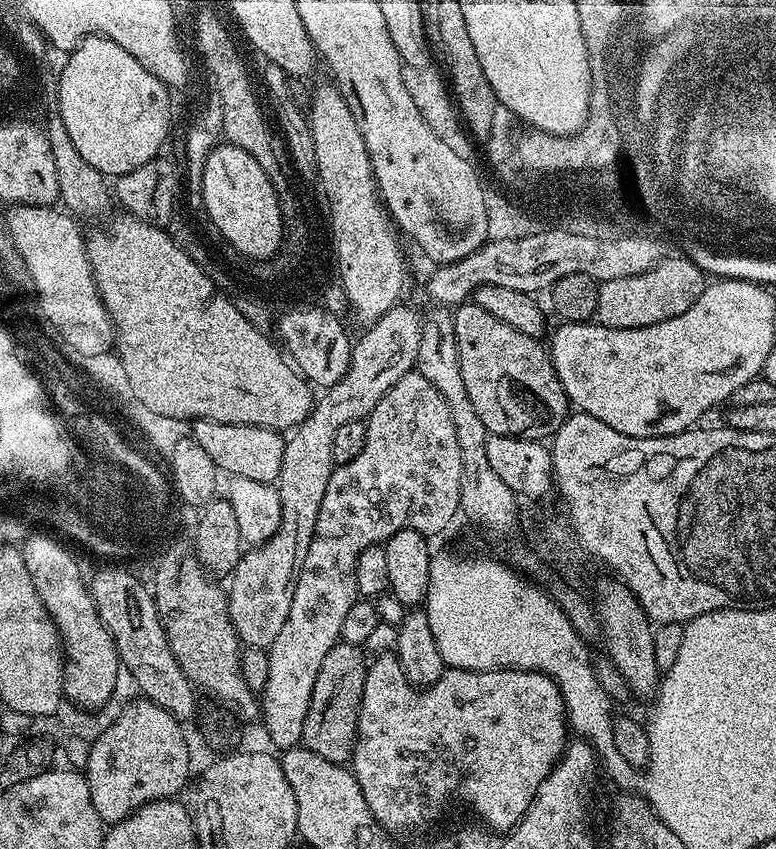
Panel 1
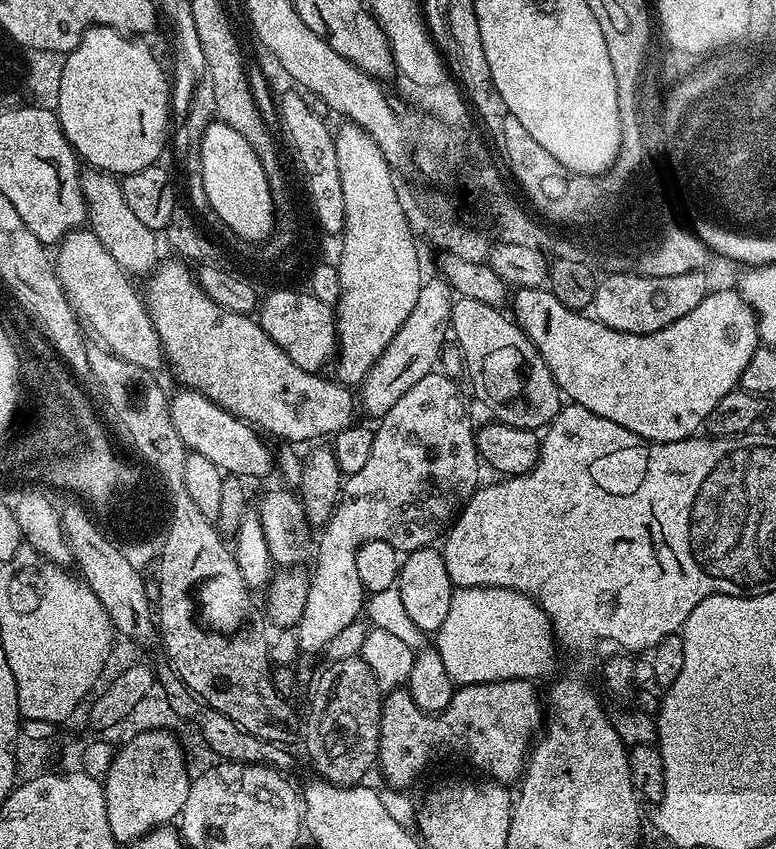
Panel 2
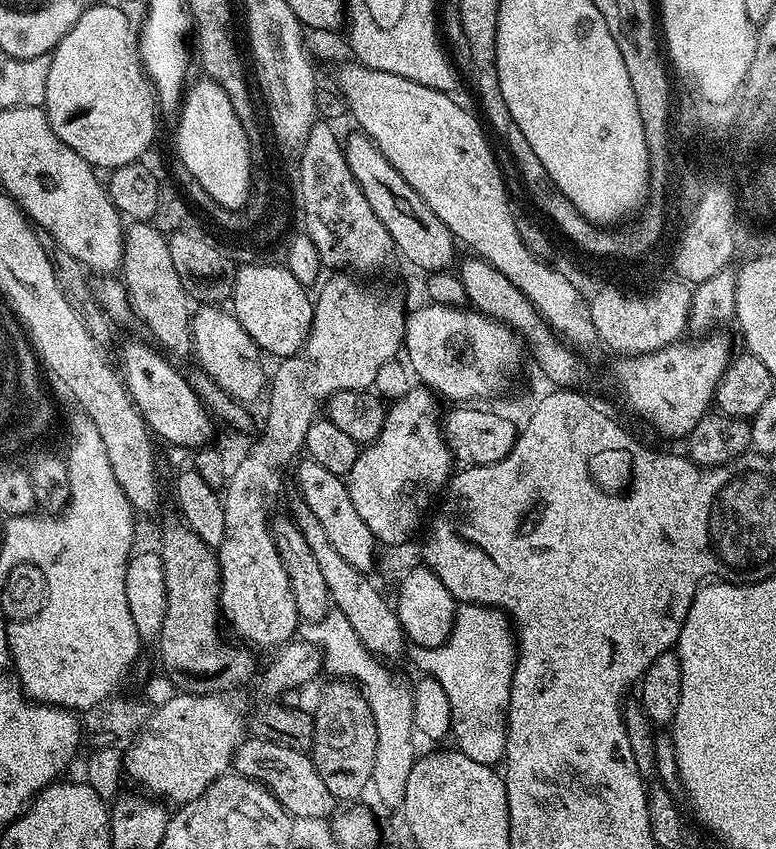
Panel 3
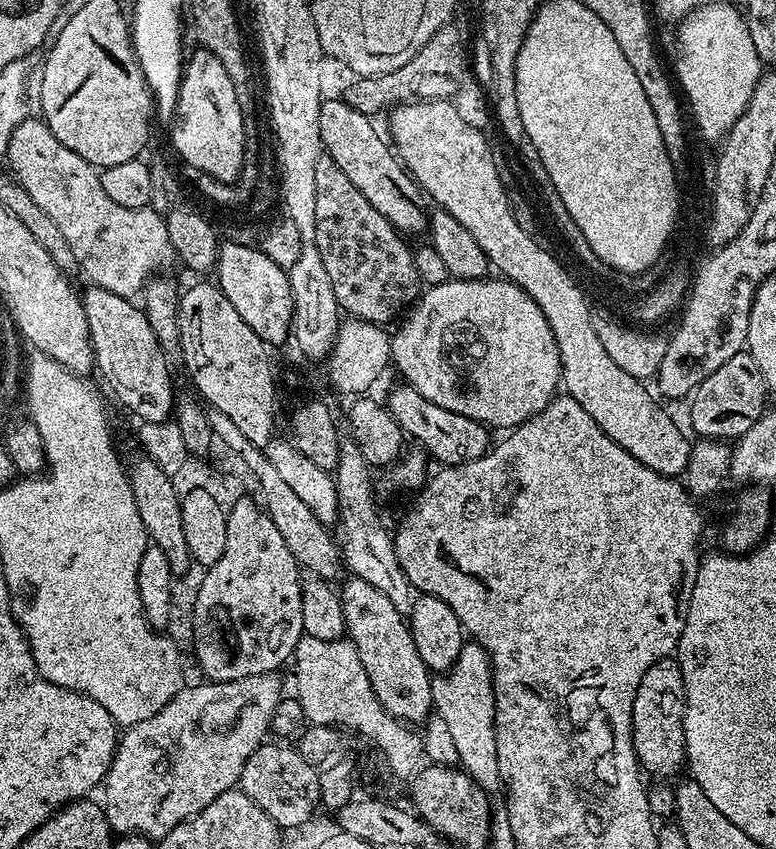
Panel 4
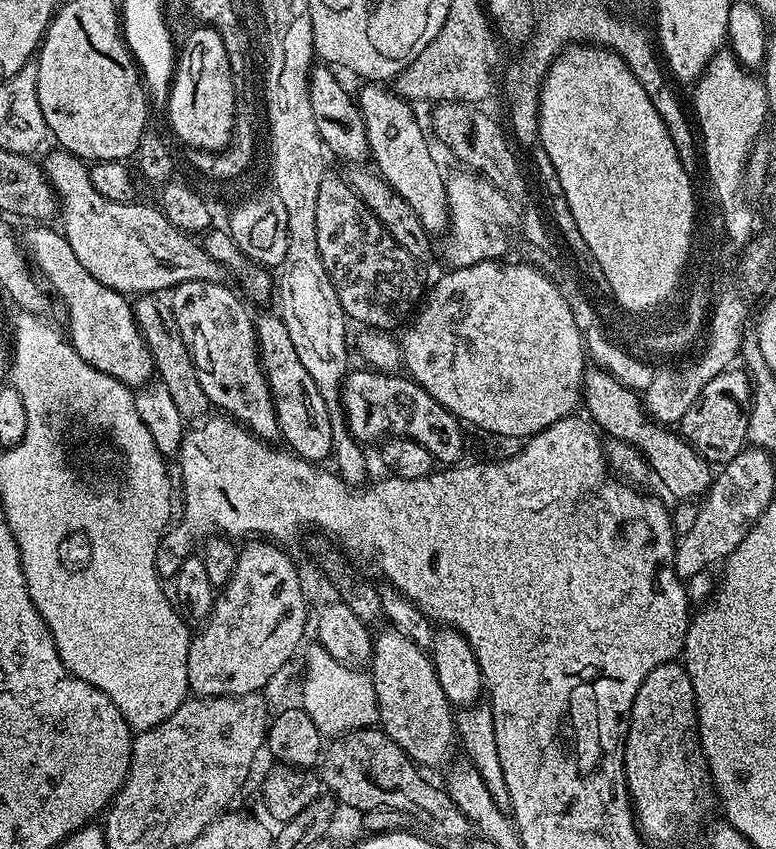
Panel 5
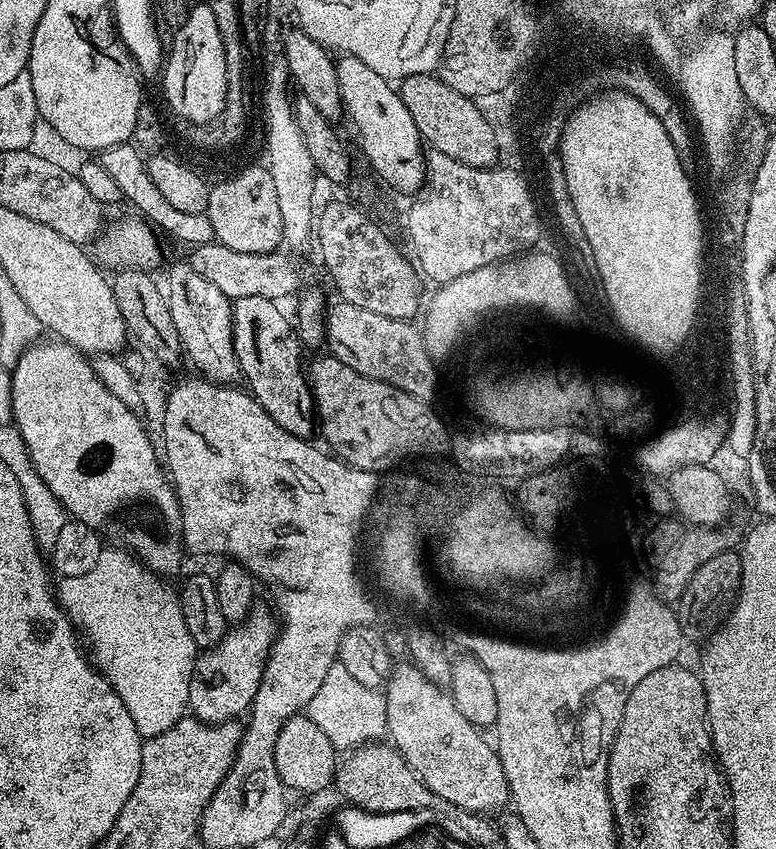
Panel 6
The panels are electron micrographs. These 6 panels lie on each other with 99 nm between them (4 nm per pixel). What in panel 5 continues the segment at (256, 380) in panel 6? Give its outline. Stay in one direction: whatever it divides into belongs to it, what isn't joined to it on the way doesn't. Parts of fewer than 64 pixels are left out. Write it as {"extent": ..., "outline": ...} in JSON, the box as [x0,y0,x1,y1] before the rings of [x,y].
{"extent":[254,315,332,462],"outline":[[[257,315],[254,320],[256,327],[256,349],[260,351],[260,365],[264,377],[268,380],[274,410],[278,416],[280,427],[279,439],[303,460],[324,462],[332,454],[332,431],[330,430],[330,414],[326,410],[326,402],[314,386],[314,378],[294,351],[290,342],[290,334],[280,321],[279,315]]]}

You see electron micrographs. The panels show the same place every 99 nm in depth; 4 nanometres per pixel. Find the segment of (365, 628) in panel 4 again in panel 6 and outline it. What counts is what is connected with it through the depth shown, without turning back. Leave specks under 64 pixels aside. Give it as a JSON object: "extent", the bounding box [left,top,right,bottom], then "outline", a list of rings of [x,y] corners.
{"extent":[383,662,510,814],"outline":[[[410,662],[397,663],[393,667],[386,689],[383,691],[386,708],[387,735],[391,745],[400,752],[404,761],[414,770],[423,784],[444,801],[454,802],[462,810],[481,814],[500,814],[509,807],[510,797],[506,774],[502,770],[500,755],[491,743],[484,741],[485,733],[462,718],[452,697],[436,688]]]}

